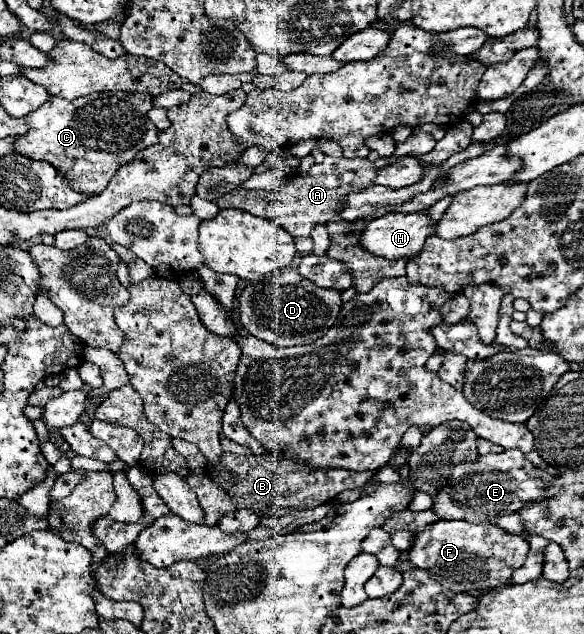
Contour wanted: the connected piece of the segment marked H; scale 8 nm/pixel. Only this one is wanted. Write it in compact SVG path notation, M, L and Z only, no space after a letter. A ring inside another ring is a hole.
M419 211L419 215L403 215L403 213L387 213L379 219L373 219L363 235L359 245L377 257L389 259L389 261L397 261L397 259L413 259L415 255L419 255L419 251L423 249L425 239L429 237L429 231L435 229L435 223L431 223L427 211Z

